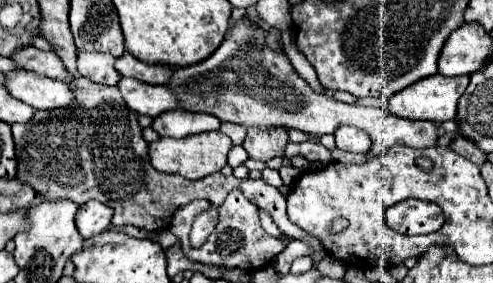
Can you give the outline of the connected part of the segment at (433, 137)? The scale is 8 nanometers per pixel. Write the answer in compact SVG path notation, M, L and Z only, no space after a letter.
M237 21L233 33L219 45L219 49L195 65L175 69L171 89L177 93L181 105L193 113L209 113L221 121L259 127L287 127L313 135L335 133L341 125L355 125L371 135L371 151L376 156L393 145L413 149L437 147L437 127L431 121L407 121L391 115L379 107L363 107L335 101L331 95L317 95L305 79L301 79L285 53L275 53L265 47L265 29Z

